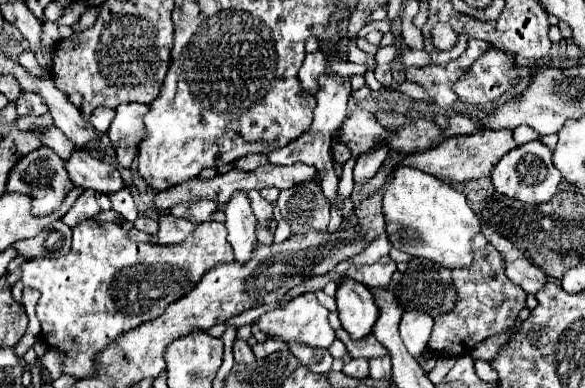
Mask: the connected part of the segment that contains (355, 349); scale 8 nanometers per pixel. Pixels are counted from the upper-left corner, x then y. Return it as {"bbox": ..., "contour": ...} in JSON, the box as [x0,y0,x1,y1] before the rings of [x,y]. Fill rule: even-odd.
{"bbox":[336,328,388,360],"contour":[[[338,328],[336,336],[346,344],[346,348],[348,348],[352,358],[366,358],[366,360],[370,360],[370,358],[378,358],[378,356],[386,356],[388,354],[372,334],[364,336],[362,340],[354,340],[354,338],[350,338],[350,334],[344,328]]]}

